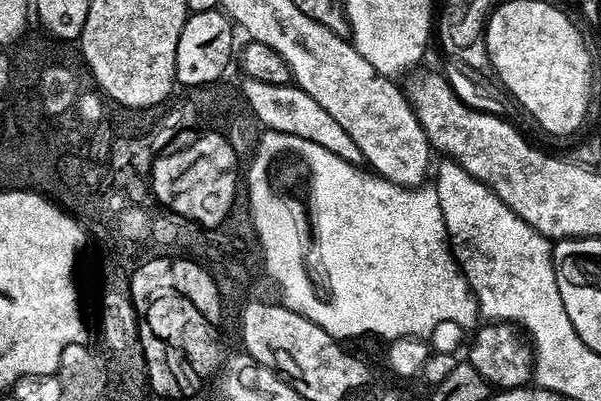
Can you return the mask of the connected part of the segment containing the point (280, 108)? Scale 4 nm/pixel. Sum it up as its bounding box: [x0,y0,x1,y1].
[240,77,364,165]

